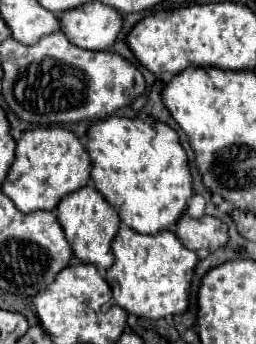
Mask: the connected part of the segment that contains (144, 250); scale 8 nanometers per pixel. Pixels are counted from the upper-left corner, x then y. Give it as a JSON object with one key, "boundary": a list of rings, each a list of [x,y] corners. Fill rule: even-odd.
{"boundary":[[[122,225],[112,243],[112,251],[116,261],[106,271],[106,279],[112,285],[116,305],[144,319],[162,319],[188,311],[192,277],[200,257],[184,249],[176,233],[162,231],[156,235],[142,235]]]}

